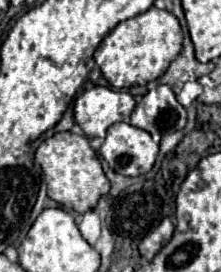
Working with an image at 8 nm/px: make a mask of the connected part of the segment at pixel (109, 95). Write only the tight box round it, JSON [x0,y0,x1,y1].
[74,85,134,137]

